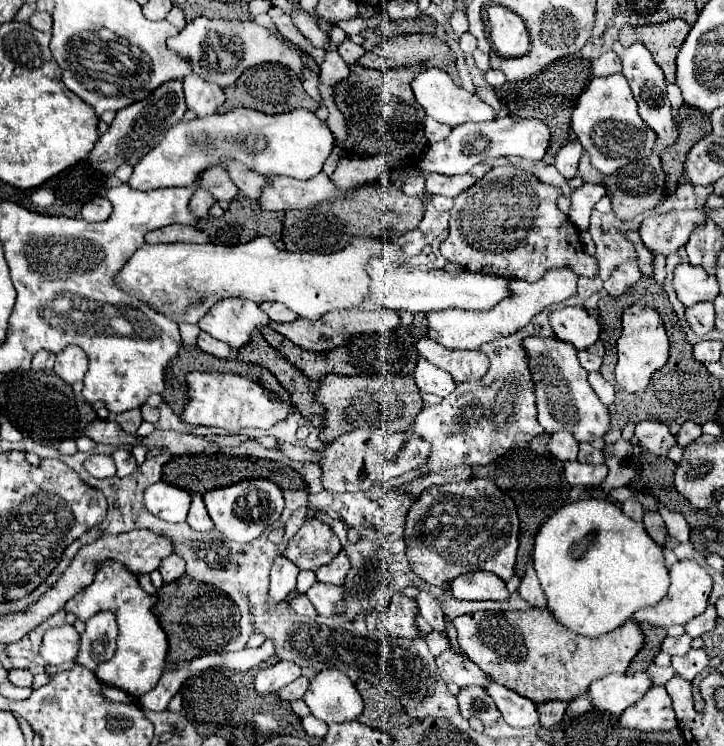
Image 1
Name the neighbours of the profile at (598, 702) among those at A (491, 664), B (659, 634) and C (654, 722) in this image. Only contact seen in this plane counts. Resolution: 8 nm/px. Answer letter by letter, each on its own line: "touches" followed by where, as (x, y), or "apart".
A: touches (604, 677)
B: touches (634, 673)
C: touches (635, 702)

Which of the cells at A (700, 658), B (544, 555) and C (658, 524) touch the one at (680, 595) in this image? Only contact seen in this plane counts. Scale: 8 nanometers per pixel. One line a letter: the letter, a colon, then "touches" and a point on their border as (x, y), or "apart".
A: apart
B: touches (659, 600)
C: apart

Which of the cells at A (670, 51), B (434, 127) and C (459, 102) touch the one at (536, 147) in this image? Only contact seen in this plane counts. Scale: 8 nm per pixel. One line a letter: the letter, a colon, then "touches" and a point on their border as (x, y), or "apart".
A: apart
B: touches (442, 139)
C: touches (473, 122)

